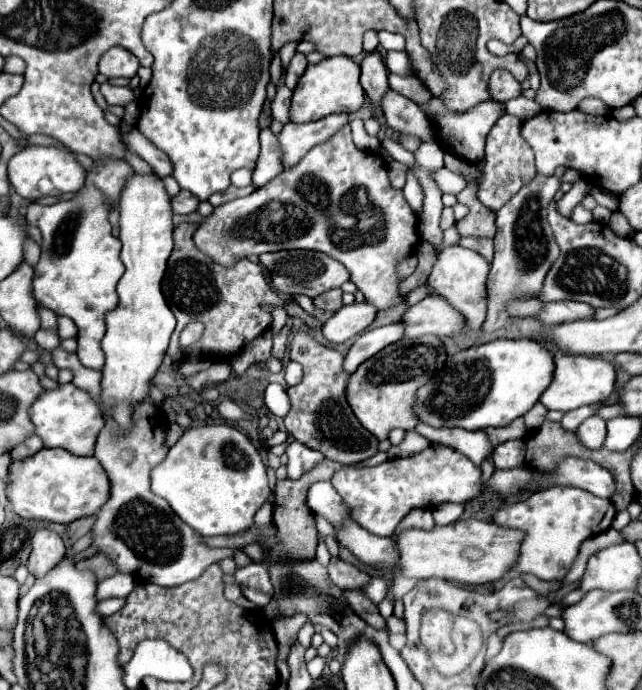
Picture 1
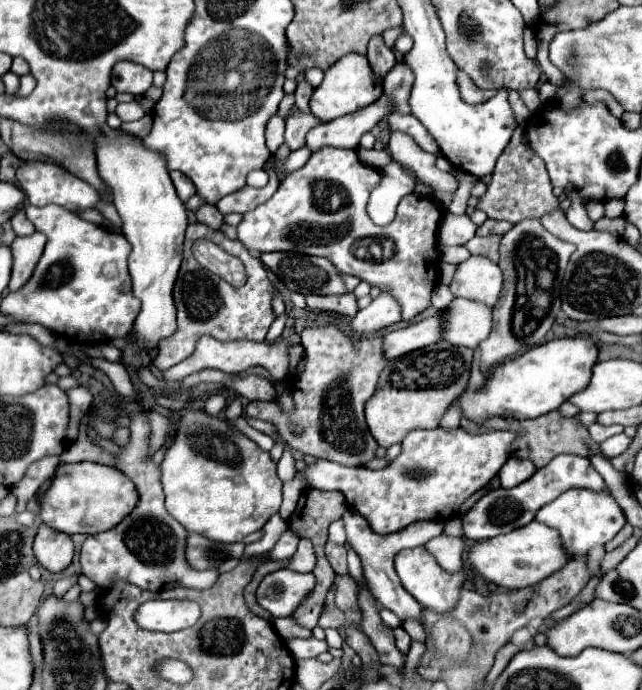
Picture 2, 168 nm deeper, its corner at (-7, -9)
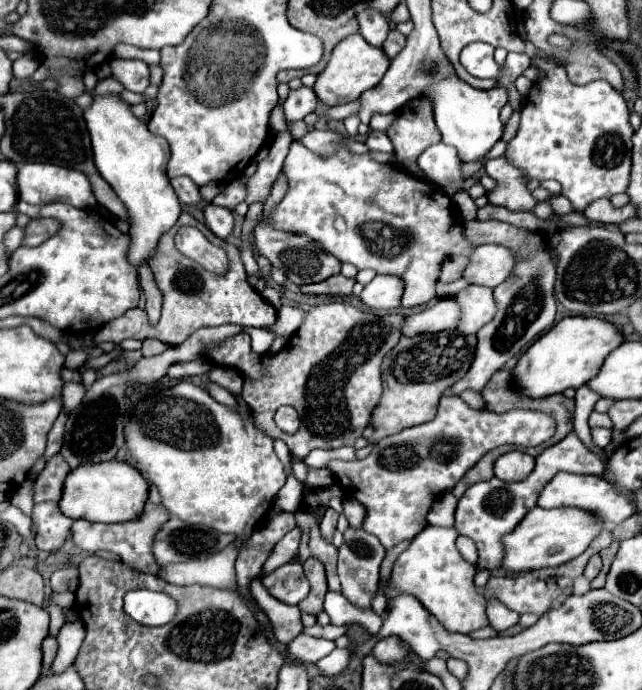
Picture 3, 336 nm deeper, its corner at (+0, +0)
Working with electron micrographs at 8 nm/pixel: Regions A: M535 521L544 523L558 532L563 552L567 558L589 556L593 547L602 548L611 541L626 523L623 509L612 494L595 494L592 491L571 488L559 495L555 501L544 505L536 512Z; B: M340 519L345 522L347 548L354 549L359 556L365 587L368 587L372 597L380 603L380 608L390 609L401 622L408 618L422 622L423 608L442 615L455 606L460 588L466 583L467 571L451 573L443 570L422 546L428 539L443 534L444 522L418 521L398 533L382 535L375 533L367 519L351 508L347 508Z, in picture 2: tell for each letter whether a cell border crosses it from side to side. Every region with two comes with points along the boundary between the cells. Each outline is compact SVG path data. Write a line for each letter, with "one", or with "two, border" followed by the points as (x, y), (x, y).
A: one
B: two, border (421, 546), (404, 547), (392, 561), (395, 574), (402, 587), (424, 607)

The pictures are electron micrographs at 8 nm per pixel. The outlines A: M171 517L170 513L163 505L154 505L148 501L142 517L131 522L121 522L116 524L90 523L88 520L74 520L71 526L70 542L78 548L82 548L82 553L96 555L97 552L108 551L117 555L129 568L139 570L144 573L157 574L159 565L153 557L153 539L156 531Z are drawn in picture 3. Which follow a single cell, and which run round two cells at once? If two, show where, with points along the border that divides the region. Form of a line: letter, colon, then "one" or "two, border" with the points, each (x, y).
A: one

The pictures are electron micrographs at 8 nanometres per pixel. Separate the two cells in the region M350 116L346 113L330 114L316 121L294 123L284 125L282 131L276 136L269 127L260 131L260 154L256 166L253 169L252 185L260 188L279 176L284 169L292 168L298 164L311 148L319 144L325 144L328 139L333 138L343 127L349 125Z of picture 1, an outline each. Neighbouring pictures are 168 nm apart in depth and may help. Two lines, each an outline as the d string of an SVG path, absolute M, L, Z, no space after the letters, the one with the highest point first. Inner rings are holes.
M346 113L330 114L316 121L284 125L277 135L282 151L284 169L298 164L311 148L325 144L343 127L349 125L350 116Z
M269 127L260 131L260 154L253 169L252 185L260 188L279 176L284 170L280 141Z

